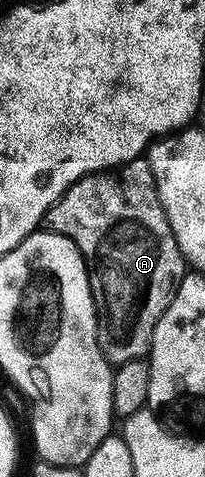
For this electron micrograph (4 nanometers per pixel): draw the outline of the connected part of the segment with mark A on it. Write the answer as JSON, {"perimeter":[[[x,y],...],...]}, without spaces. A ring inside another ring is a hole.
{"perimeter":[[[139,159],[117,171],[94,173],[84,178],[46,212],[44,225],[49,232],[72,239],[82,252],[90,272],[94,302],[98,304],[98,338],[107,361],[119,367],[143,360],[154,344],[154,332],[160,319],[164,319],[176,291],[188,275],[187,259],[176,243],[176,235],[160,203],[158,184],[149,160]]]}

